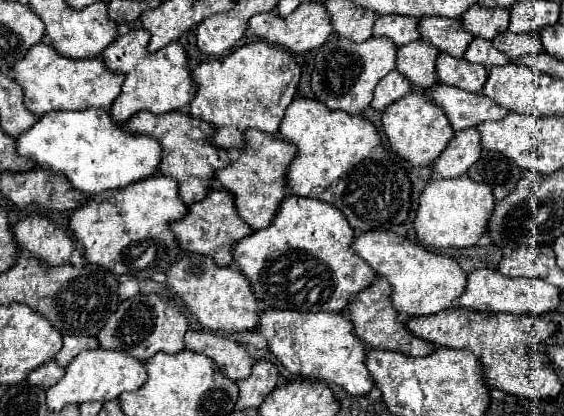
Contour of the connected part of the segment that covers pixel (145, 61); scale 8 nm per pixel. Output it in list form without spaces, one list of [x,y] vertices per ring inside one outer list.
[[[131,30],[125,36],[119,36],[107,50],[103,50],[103,60],[107,68],[125,74],[123,92],[111,106],[111,116],[119,124],[127,122],[141,110],[153,114],[167,114],[175,110],[185,110],[197,92],[197,84],[191,76],[189,58],[181,42],[173,42],[157,52],[149,52],[149,32],[147,30]]]

